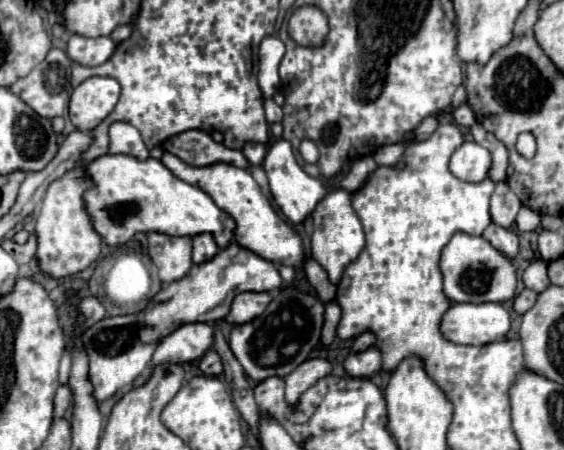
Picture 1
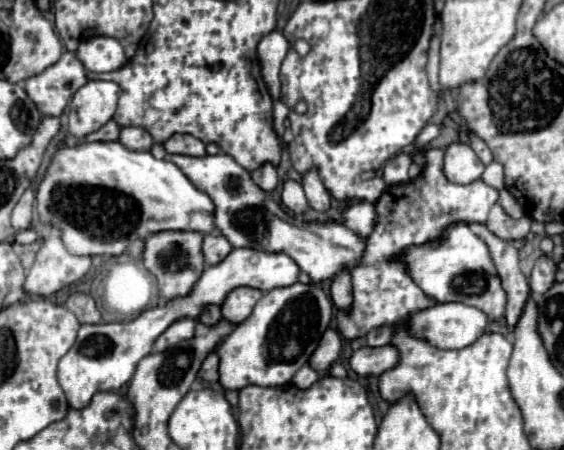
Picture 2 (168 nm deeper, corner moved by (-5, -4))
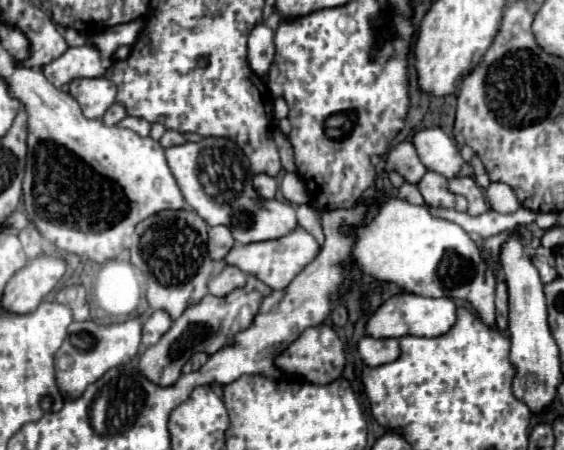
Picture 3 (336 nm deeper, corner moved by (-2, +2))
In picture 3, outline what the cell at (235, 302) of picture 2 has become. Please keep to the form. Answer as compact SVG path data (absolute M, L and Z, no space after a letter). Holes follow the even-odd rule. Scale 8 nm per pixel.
M226 266L218 274L212 276L210 294L218 296L218 298L224 298L226 294L234 292L236 288L246 286L246 280L248 280L248 276L242 270L238 270L236 266Z

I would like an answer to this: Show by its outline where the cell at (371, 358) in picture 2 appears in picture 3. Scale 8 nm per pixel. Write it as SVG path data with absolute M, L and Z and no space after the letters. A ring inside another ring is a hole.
M364 336L358 342L358 354L368 366L382 366L388 362L394 362L400 356L400 344L396 338L370 338Z

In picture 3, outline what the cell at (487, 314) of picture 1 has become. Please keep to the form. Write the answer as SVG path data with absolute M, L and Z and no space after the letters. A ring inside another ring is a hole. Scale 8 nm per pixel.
M398 294L388 298L368 320L366 332L374 338L402 338L402 336L442 336L454 322L458 322L458 306L452 298L426 298L416 294Z

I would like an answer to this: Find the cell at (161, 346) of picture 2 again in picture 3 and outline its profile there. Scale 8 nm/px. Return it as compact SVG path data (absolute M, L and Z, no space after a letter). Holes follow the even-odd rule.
M164 310L152 312L152 314L146 318L144 328L142 328L142 344L144 344L144 346L156 344L156 342L166 334L166 330L170 330L172 324L174 324L174 320L172 320Z

